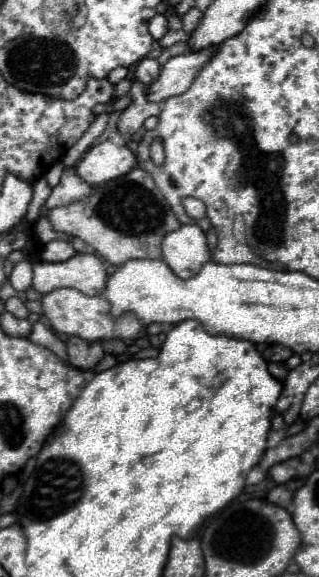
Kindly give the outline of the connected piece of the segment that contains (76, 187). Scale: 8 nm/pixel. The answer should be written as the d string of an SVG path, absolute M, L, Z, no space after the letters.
M67 168L61 176L61 182L53 188L47 204L41 208L41 212L45 214L47 210L55 208L55 206L65 206L65 204L71 204L71 202L77 202L77 200L83 200L91 194L91 186L85 184L73 168Z

